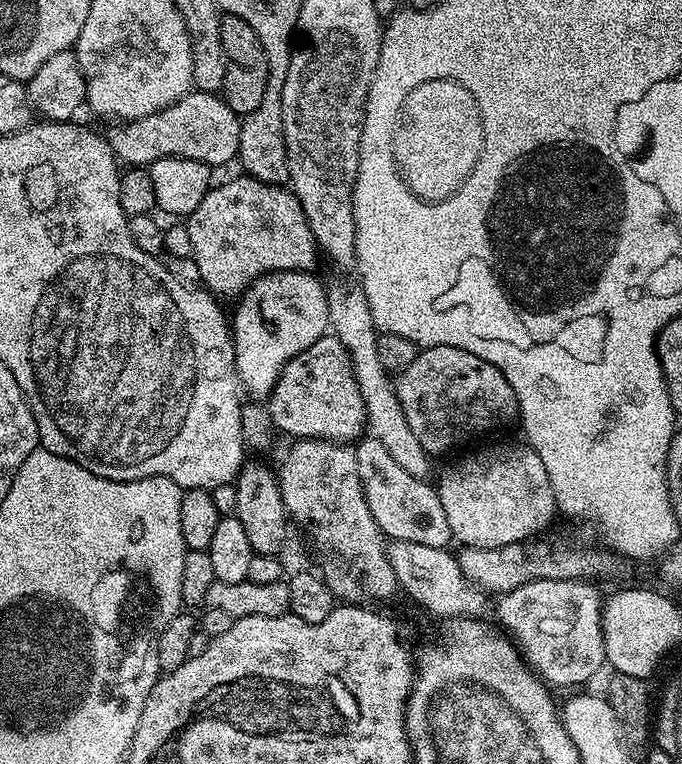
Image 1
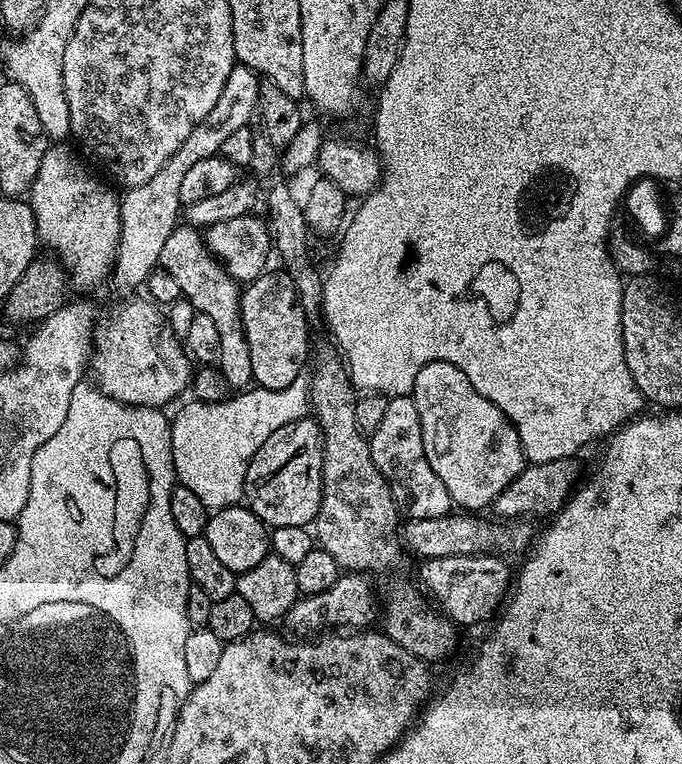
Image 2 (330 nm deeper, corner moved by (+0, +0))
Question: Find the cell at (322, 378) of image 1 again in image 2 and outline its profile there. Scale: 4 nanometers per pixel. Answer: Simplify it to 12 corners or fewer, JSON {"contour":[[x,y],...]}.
{"contour":[[287,271],[247,281],[240,317],[259,387],[301,379],[308,327]]}

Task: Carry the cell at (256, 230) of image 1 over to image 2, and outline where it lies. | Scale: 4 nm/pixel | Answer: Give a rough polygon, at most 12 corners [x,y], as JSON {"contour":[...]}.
{"contour":[[177,226],[159,267],[218,326],[229,389],[253,383],[242,288],[201,229]]}

